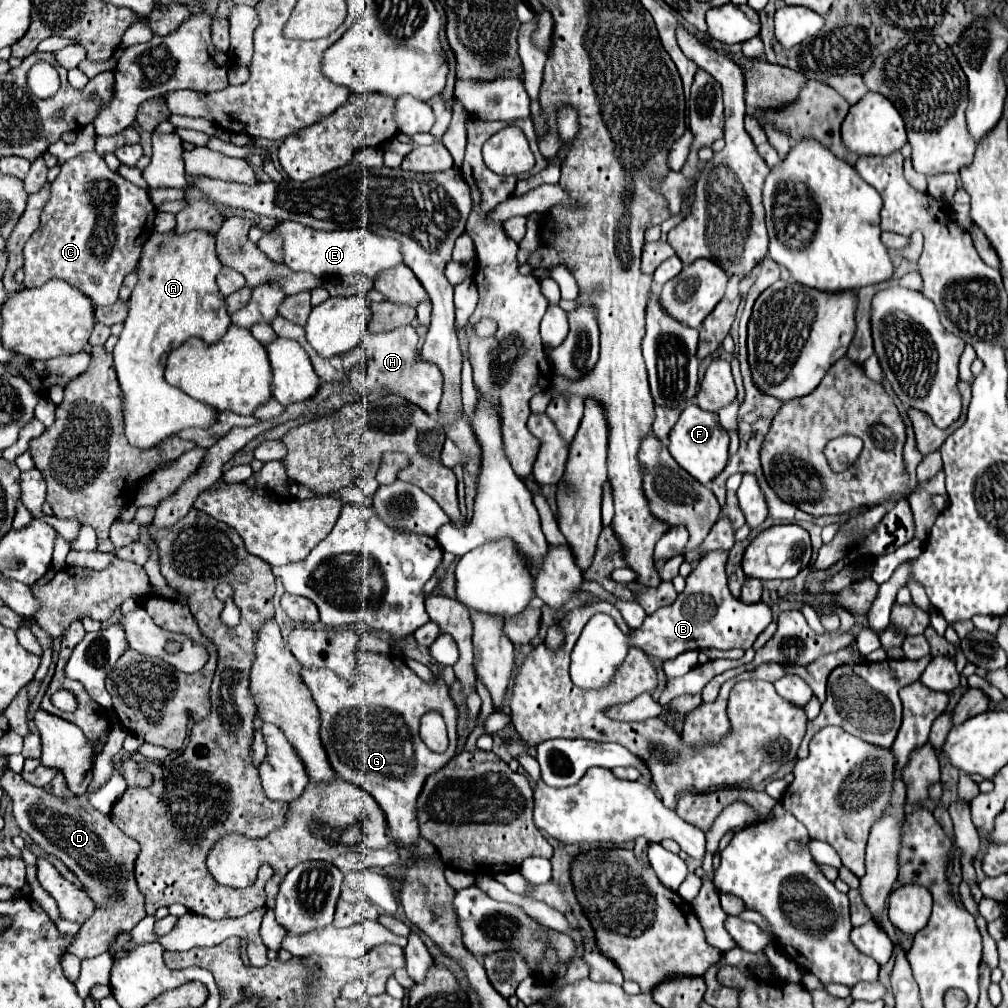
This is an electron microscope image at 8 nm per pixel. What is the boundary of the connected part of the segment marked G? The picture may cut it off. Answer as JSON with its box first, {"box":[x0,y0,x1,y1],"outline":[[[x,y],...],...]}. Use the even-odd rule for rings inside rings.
{"box":[302,652,458,846],"outline":[[[358,652],[358,676],[354,684],[336,678],[330,670],[304,670],[302,680],[312,690],[320,710],[320,738],[326,748],[332,768],[368,794],[374,796],[384,810],[390,836],[396,846],[412,846],[418,832],[416,798],[426,778],[444,768],[456,754],[458,742],[458,710],[450,698],[442,678],[436,682],[420,680],[402,658]],[[428,712],[438,712],[446,726],[450,746],[446,752],[432,752],[420,738],[420,718]]]}

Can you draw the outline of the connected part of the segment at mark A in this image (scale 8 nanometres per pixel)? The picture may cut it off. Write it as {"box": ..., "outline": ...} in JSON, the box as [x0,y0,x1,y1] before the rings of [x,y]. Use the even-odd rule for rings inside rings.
{"box":[114,232,230,448],"outline":[[[154,232],[142,248],[140,262],[134,270],[138,274],[138,284],[130,296],[130,310],[124,322],[124,330],[114,346],[114,366],[124,400],[124,434],[134,448],[154,448],[166,438],[176,436],[184,428],[210,428],[218,424],[218,410],[170,386],[162,374],[162,360],[166,360],[170,352],[180,348],[184,342],[188,342],[190,338],[200,338],[206,344],[216,344],[230,326],[230,316],[224,306],[224,294],[220,294],[216,284],[216,276],[222,270],[222,266],[214,250],[214,242],[214,236],[204,232],[192,232],[184,236],[178,236],[174,232]],[[162,244],[168,244],[168,250],[158,250]]]}

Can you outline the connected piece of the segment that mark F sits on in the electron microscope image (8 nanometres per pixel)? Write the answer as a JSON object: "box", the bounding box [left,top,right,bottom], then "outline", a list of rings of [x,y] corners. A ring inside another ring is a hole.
{"box":[668,404,728,484],"outline":[[[690,404],[682,410],[676,426],[672,428],[668,450],[688,474],[692,474],[702,484],[708,484],[724,470],[728,462],[728,434],[720,426],[716,412],[706,412],[700,406]]]}

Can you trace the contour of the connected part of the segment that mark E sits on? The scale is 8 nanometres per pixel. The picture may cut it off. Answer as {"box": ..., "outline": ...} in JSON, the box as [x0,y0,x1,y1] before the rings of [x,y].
{"box":[274,220,404,280],"outline":[[[284,220],[274,226],[274,232],[282,236],[284,264],[292,268],[294,272],[310,272],[316,278],[364,274],[370,280],[376,280],[380,272],[388,268],[396,268],[404,262],[402,244],[396,238],[384,238],[374,232],[368,232],[366,228],[324,232],[324,230],[314,230],[310,226],[304,226],[304,224],[296,224],[292,220]]]}

